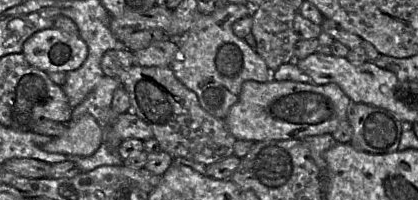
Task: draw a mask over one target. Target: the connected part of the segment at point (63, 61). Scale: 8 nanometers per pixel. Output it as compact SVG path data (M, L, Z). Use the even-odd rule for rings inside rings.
M52 27L28 38L21 53L32 66L46 73L67 73L82 66L88 47L79 35L69 35Z

